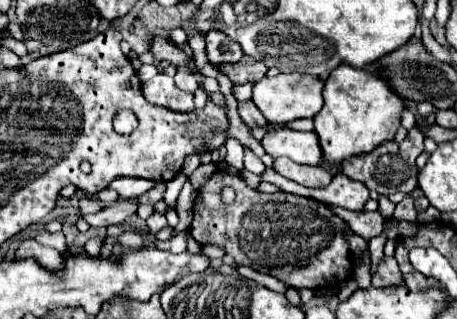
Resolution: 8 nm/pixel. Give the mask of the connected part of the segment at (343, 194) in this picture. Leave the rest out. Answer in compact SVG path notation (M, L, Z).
M270 167L266 169L262 179L278 185L286 193L312 197L316 201L324 201L324 203L330 203L330 205L336 205L336 207L344 207L344 209L350 209L350 211L360 211L364 207L364 203L368 201L366 185L346 177L344 173L336 173L332 183L328 187L322 187L322 189L300 187L300 185L288 181L286 177L280 177L278 173L274 173L274 169L270 169Z

